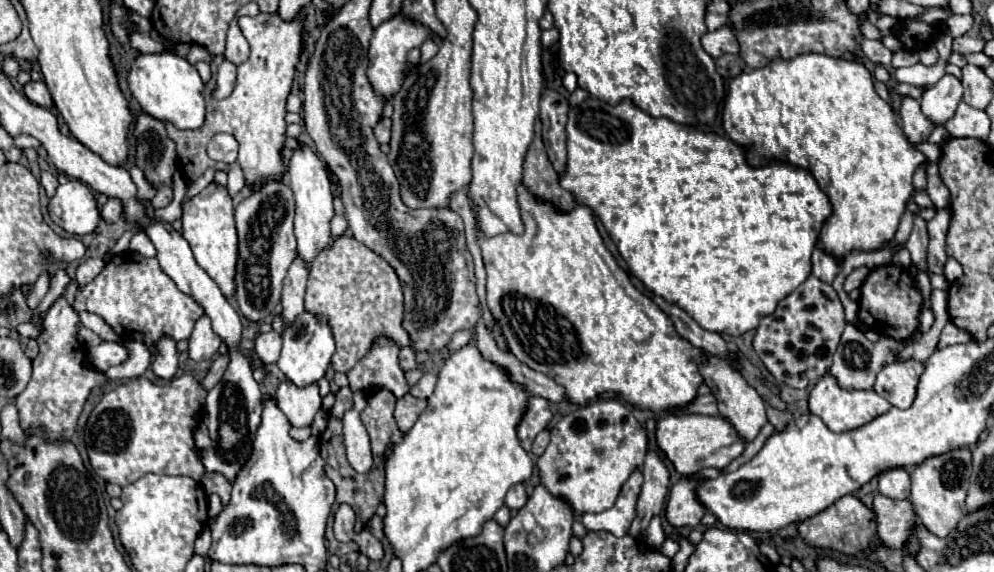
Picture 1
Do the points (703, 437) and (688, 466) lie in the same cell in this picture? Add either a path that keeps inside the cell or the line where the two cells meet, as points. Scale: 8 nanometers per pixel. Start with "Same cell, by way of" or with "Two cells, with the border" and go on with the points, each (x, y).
Same cell, by way of (688, 447)

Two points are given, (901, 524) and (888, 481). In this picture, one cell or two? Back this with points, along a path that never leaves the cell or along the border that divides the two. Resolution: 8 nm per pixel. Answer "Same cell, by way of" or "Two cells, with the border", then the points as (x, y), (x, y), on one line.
Two cells, with the border (879, 493), (881, 493), (883, 496), (888, 496), (889, 498), (894, 498), (897, 500), (909, 499)

